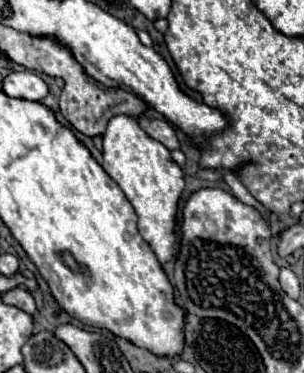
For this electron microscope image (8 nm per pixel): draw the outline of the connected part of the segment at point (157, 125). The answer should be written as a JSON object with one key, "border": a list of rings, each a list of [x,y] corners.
{"border":[[[139,116],[137,124],[157,142],[161,142],[165,148],[169,150],[177,150],[179,148],[179,140],[175,136],[175,130],[169,126],[169,122],[165,120],[157,120],[157,118],[147,118],[147,116]]]}

